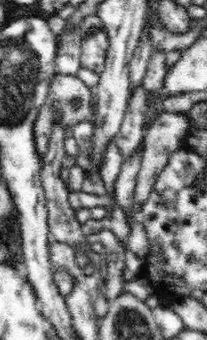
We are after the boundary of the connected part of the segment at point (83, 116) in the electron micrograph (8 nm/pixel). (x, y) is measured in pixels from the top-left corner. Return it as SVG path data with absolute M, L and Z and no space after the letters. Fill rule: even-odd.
M57 74L53 76L48 87L47 97L45 103L42 104L36 116L36 122L32 126L32 133L34 133L34 143L36 143L36 151L40 155L43 162L43 156L49 147L49 140L52 126L54 126L54 119L52 117L56 113L61 113L61 126L74 126L78 122L86 122L93 120L94 110L92 109L92 93L94 88L86 86L84 82L76 77L66 74Z

